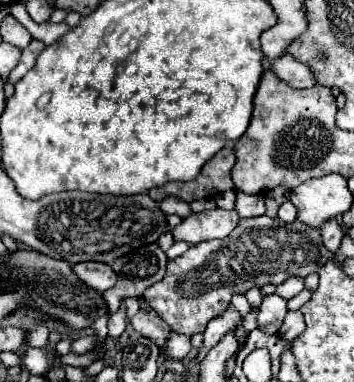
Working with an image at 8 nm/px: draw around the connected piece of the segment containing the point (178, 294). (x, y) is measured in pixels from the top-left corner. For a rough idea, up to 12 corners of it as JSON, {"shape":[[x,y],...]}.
{"shape":[[266,214],[168,260],[144,300],[194,336],[234,294],[318,272],[320,230]]}

